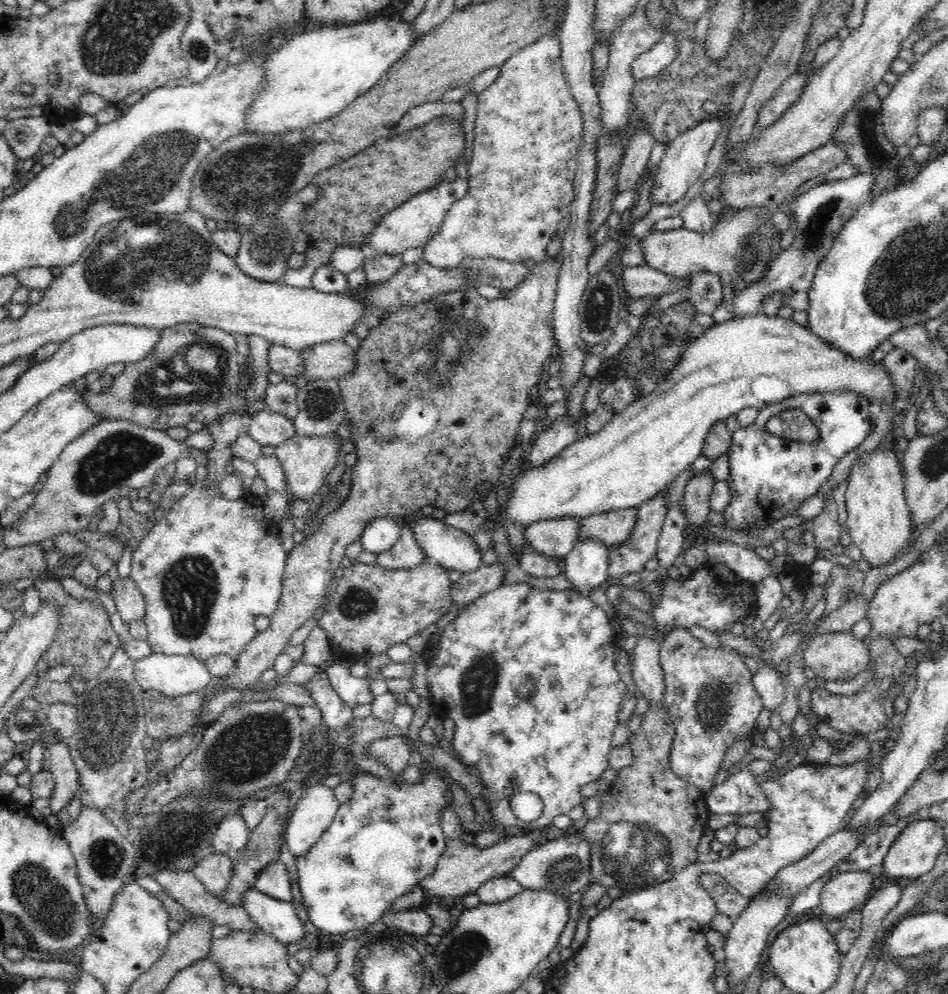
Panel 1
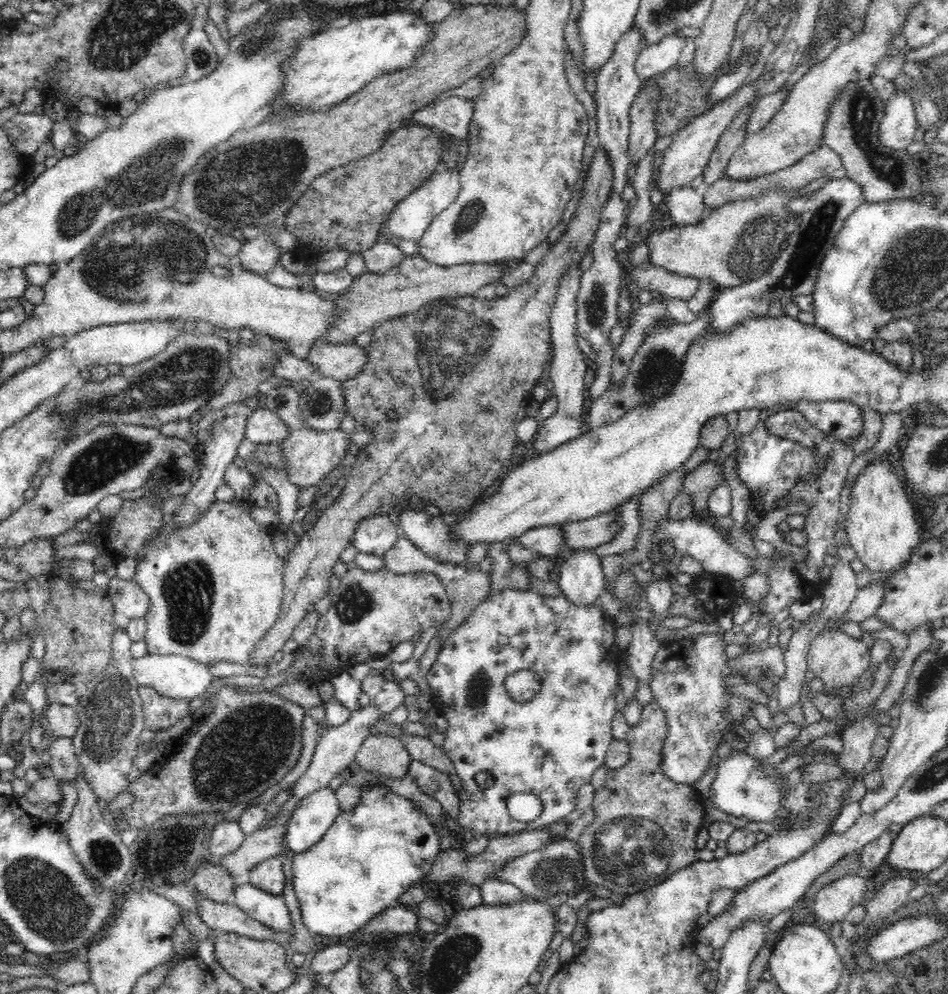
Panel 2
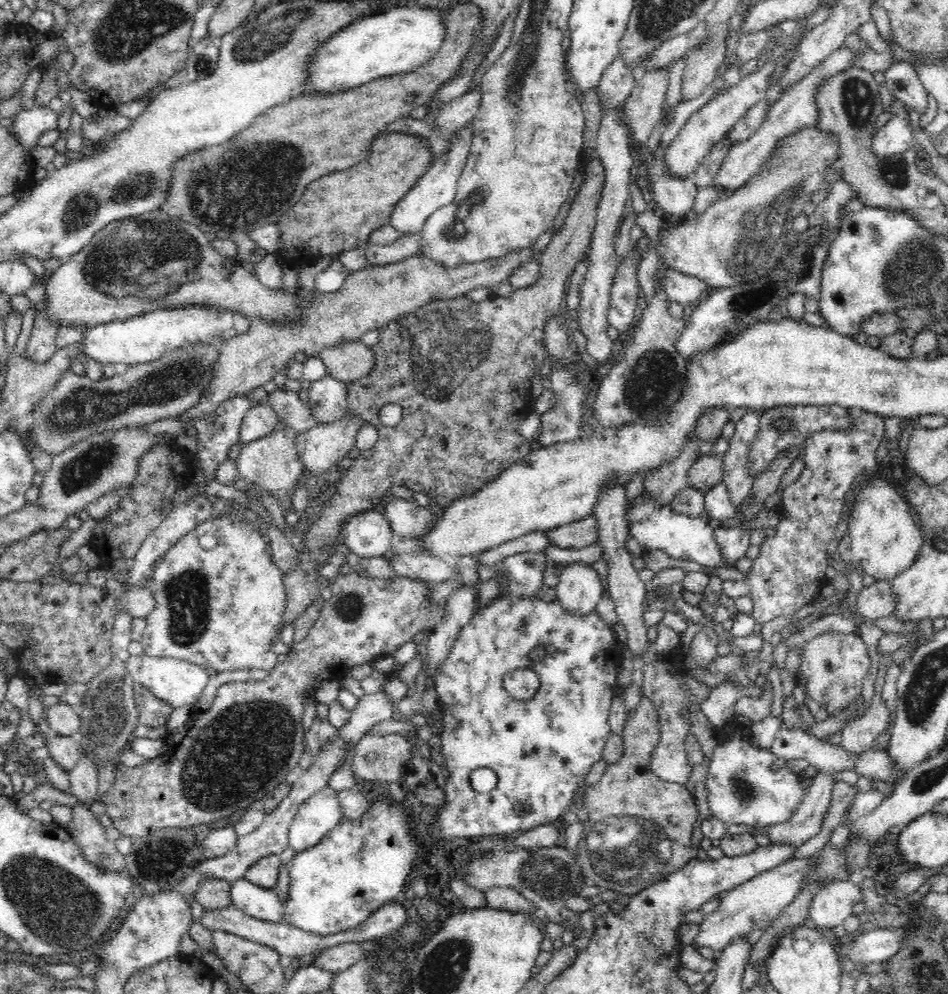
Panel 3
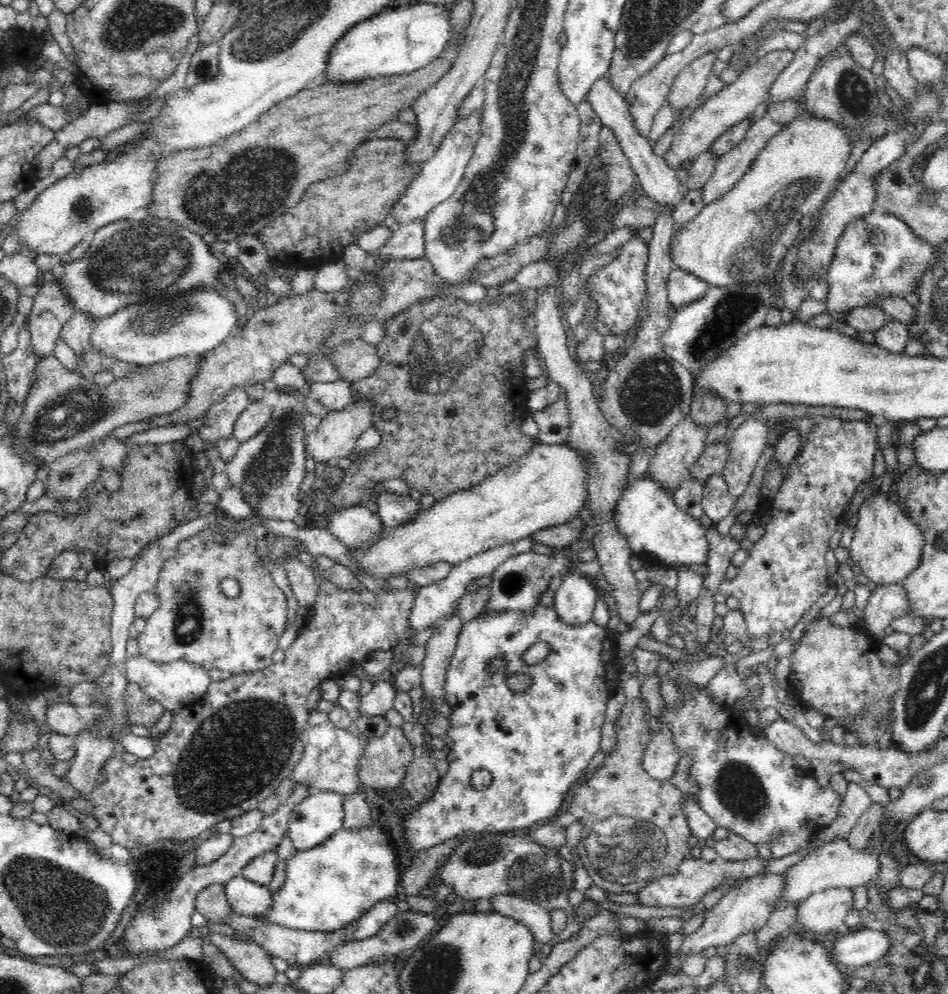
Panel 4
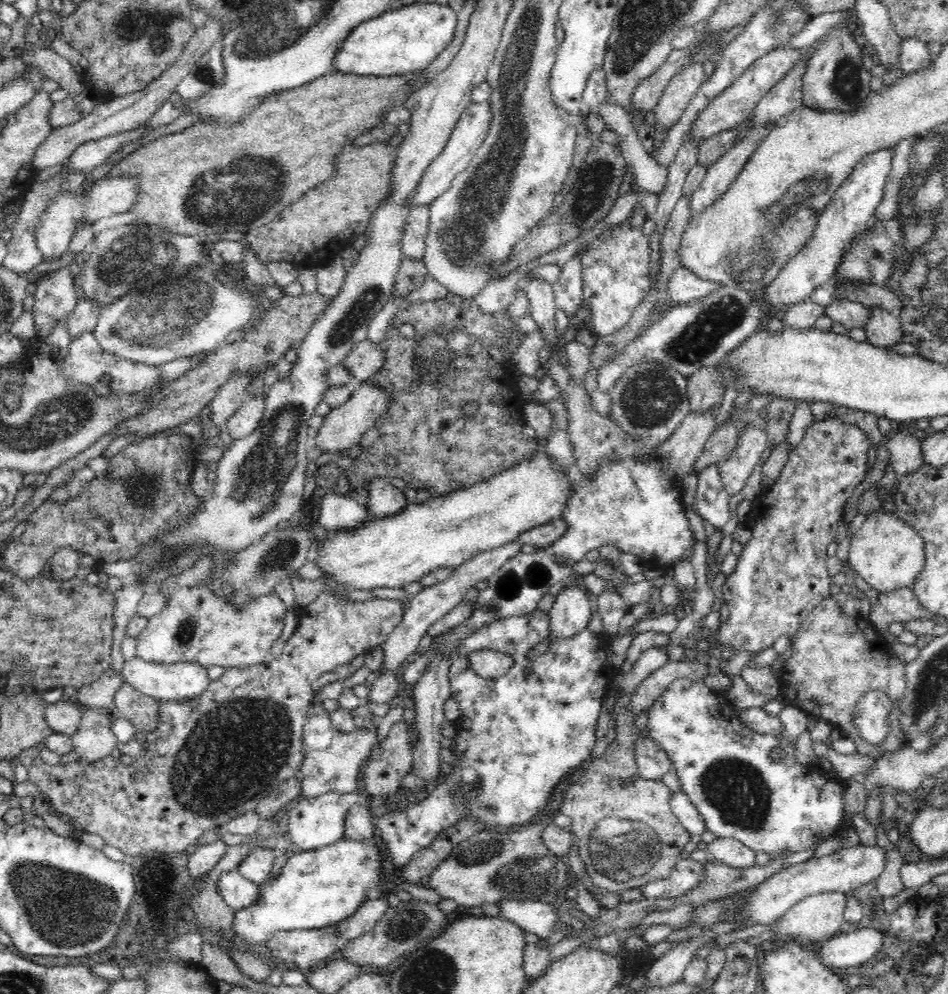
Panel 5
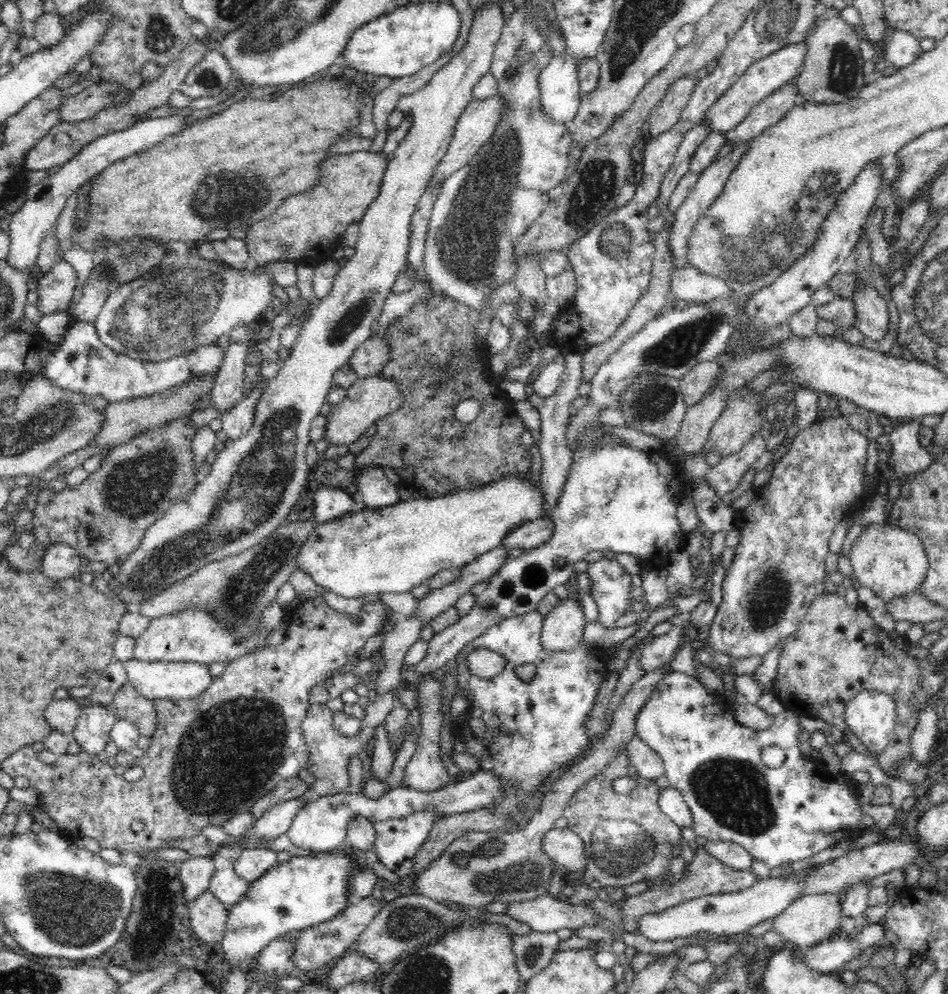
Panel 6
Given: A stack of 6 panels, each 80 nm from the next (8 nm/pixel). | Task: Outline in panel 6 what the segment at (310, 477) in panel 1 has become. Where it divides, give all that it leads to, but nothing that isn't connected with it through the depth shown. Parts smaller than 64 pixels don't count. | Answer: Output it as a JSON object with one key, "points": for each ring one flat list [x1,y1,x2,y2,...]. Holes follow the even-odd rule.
{"points":[[382,375,370,376,359,379,346,391,346,396,337,404,333,405,326,422,326,434,324,438,331,444,352,444,360,438,366,429,378,419,392,414,402,406,402,389]]}

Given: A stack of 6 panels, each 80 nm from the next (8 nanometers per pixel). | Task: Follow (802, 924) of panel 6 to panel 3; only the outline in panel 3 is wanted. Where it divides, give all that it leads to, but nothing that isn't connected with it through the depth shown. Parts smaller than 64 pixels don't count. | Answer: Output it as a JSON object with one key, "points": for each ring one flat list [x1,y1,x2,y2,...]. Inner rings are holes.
{"points":[[851,880,828,883,812,899,808,907,808,923,815,928,842,925,853,912,853,906,863,900,860,884]]}

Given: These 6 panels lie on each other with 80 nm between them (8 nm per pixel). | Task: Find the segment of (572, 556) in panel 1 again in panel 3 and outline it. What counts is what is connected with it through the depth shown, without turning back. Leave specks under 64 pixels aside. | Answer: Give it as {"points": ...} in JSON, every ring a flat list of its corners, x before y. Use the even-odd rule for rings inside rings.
{"points":[[574,562,561,566,557,600,564,610,576,615,590,615,600,606,604,588,600,575,591,564]]}

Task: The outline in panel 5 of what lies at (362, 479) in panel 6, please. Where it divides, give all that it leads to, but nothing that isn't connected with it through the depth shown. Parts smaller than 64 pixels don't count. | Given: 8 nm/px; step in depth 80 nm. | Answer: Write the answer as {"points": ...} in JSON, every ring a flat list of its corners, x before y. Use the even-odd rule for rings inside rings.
{"points":[[374,477,367,482,369,516,384,518,397,515,409,503,403,492,396,489,388,478]]}

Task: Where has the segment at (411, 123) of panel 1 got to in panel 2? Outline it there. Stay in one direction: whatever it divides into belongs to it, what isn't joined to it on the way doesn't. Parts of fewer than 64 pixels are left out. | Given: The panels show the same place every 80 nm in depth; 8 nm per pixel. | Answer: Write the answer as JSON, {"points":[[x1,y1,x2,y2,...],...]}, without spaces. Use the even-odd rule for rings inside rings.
{"points":[[452,95,443,102,434,102,414,112,408,120,426,128,440,130,458,140,467,139,475,101]]}

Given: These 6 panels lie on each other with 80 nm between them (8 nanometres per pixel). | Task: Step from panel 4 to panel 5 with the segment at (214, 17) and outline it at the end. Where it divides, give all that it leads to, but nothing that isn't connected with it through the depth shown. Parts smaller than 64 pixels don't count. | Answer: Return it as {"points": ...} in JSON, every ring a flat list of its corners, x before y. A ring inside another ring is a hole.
{"points":[[209,18,205,25,196,30,190,42,186,45,184,52,180,58,176,59,173,65,170,65,154,82,150,83,146,90,142,92,134,92,126,96,114,97,105,103,98,104,92,113,82,118,79,122,68,124,61,128,53,128,47,135,46,140,38,146,34,158,32,158,32,167,36,172,54,166,64,166,69,157,86,142,104,138,112,134,118,134,139,128,149,122,150,118,160,110,160,107,169,100,169,96,177,89,180,81,192,70,192,66,198,62,198,58,210,50,210,47,218,40,222,39,223,22,218,22,213,18]]}

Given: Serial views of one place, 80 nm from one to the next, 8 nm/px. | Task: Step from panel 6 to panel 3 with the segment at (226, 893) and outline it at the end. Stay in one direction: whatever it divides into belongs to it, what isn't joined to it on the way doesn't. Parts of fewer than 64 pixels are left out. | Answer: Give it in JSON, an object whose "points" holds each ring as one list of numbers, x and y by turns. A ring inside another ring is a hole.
{"points":[[242,877,232,883,230,896,231,904,245,915,265,921,284,922,283,904,273,889,260,887]]}

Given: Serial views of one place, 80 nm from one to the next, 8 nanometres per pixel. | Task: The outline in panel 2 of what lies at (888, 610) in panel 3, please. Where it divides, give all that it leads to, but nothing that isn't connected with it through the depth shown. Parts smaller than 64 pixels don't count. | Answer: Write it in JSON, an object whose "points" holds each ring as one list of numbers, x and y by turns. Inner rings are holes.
{"points":[[873,580,872,584,859,590,848,613,844,617,832,620,832,624,836,626,841,622,862,623,877,616,878,610,884,605,885,593,885,582]]}

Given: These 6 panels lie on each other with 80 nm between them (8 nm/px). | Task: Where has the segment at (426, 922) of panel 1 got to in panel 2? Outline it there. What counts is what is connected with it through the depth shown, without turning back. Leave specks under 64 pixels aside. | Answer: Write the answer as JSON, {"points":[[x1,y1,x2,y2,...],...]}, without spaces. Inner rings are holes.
{"points":[[398,904,396,907,387,908,379,912,366,926,358,929,355,934,364,934,367,938,372,934,381,932,405,933,414,932,418,929,418,914]]}

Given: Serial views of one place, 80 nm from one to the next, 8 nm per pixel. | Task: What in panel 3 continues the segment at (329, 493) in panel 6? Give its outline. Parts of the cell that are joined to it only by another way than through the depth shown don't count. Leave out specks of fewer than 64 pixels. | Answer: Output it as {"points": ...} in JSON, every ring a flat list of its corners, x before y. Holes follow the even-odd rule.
{"points":[[382,512,353,514,341,528,343,543,360,558,381,556,392,544,393,530]]}

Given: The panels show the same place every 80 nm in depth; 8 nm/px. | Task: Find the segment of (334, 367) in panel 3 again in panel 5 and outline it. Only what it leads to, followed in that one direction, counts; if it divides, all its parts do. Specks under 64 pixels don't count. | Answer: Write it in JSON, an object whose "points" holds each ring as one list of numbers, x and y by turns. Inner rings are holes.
{"points":[[370,339,355,344,350,354,343,358,341,364,348,369,352,377,360,381,370,381,384,364,384,353,378,344]]}

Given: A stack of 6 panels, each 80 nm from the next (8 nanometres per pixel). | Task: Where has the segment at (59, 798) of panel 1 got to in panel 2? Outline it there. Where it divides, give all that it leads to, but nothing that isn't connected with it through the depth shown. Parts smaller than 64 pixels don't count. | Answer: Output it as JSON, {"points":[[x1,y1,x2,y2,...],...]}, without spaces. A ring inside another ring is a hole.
{"points":[[48,737,48,754,51,755,49,763,56,780,74,782,75,776,80,771,80,763,74,751,72,738]]}

